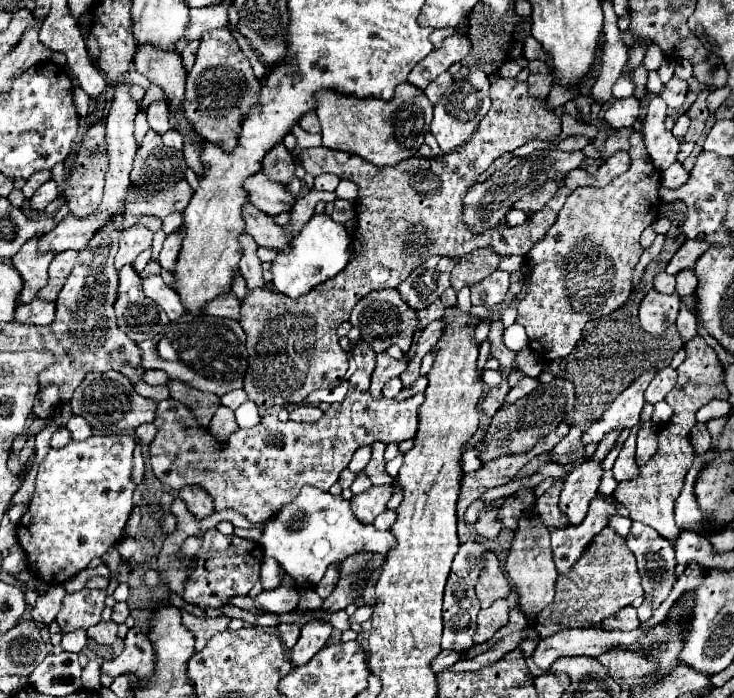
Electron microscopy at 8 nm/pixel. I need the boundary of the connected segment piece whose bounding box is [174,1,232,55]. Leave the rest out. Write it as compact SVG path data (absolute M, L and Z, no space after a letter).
M222 1L220 5L210 5L206 9L190 9L190 21L186 25L186 35L180 39L180 43L176 45L176 53L180 55L182 49L194 41L200 39L200 35L206 29L218 29L218 27L226 27L228 25L228 7L232 3L230 1Z

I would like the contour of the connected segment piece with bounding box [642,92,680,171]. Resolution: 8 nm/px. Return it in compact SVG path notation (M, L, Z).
M648 92L648 113L644 119L642 135L646 143L648 155L652 155L652 163L664 171L676 161L676 153L680 147L680 141L674 139L674 135L666 129L664 121L667 117L668 105L662 101L661 96Z

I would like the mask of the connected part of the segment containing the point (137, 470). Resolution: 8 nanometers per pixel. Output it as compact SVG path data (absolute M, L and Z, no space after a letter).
M138 443L136 449L134 449L134 463L132 463L132 481L136 485L140 485L144 477L144 459L142 459L142 445Z

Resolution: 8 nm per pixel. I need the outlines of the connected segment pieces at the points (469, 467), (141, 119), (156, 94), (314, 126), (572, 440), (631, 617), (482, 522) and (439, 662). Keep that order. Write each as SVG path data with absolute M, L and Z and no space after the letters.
M468 447L462 455L462 469L464 473L470 473L470 471L478 471L478 467L482 467L482 461L478 461L474 447Z
M139 111L135 117L135 131L134 136L138 146L141 145L143 138L147 131L150 129L149 124L146 120L146 115L144 111Z
M152 85L152 87L150 87L150 91L146 93L146 97L142 99L140 107L146 107L146 105L150 105L150 101L166 101L166 93L164 93L164 89L160 89L160 87Z
M314 113L304 115L302 121L300 121L300 127L302 127L306 133L320 133L320 123L318 123L318 117L316 117Z
M572 427L570 433L550 451L550 457L554 463L560 467L576 463L584 457L584 447L582 447L582 431L578 427Z
M624 607L622 611L610 615L608 619L602 621L602 629L606 629L606 631L632 631L638 627L640 627L640 621L636 617L634 607Z
M500 507L490 509L490 511L486 511L486 513L482 513L482 515L480 515L478 523L474 525L478 535L482 535L482 537L486 537L486 539L494 539L494 537L500 533L502 523L498 523L498 517L496 517L498 509L500 509Z
M442 651L442 653L434 659L434 665L432 665L434 673L440 673L442 669L454 665L454 663L460 659L460 655L462 655L462 653L456 653L456 651Z

